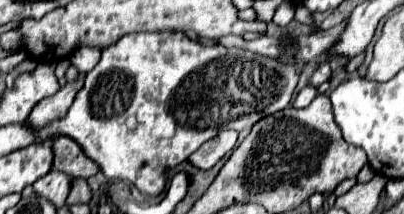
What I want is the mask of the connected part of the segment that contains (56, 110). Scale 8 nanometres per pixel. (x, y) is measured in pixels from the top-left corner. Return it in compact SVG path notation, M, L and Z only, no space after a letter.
M79 75L77 81L67 83L63 89L57 91L57 95L47 97L45 101L39 101L37 107L33 107L31 115L27 117L25 125L33 125L33 129L43 129L45 125L49 125L49 121L57 121L57 117L63 117L69 109L69 105L75 99L77 89L81 89L85 75Z

